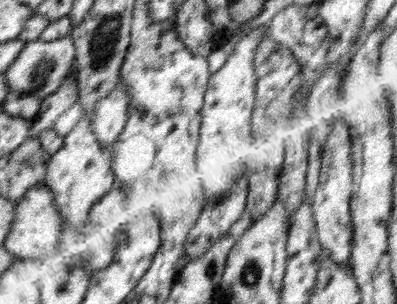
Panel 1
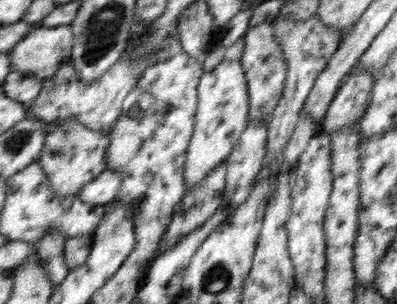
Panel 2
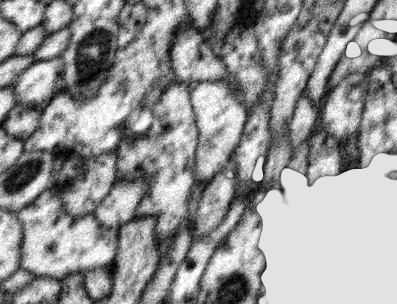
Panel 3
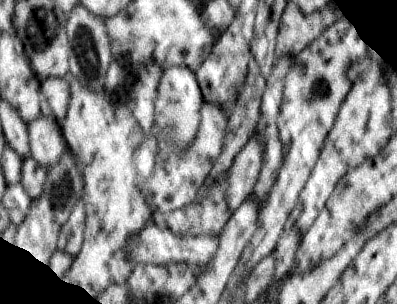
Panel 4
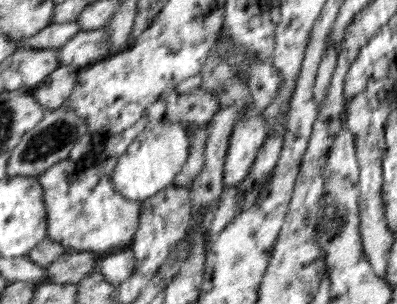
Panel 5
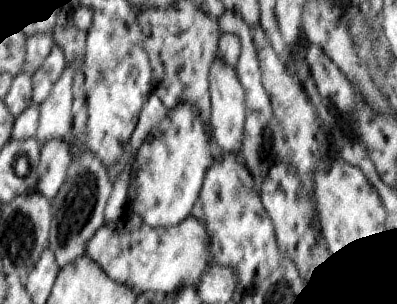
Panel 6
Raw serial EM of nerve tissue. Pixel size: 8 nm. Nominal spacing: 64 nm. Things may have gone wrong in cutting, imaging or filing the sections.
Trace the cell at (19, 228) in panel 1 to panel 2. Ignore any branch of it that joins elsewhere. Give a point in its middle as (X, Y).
(34, 211)

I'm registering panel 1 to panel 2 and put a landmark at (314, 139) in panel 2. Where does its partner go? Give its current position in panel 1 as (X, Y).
(336, 122)

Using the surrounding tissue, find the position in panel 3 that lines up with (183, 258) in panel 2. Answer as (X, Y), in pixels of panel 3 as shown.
(200, 272)

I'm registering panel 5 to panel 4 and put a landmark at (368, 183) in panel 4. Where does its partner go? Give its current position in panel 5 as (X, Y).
(337, 241)

